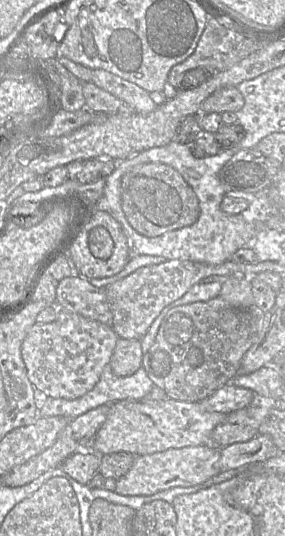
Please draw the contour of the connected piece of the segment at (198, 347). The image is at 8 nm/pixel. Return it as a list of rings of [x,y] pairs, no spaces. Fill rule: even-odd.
[[[219,296],[205,302],[176,306],[161,322],[154,343],[143,354],[142,366],[154,385],[163,389],[169,398],[201,402],[219,388],[232,383],[239,373],[242,359],[256,341],[264,314],[256,307],[250,310],[236,309]]]

